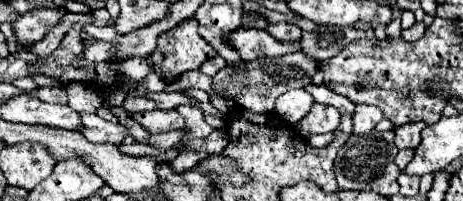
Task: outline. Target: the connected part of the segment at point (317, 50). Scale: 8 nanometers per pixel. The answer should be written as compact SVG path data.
M318 26L316 30L302 30L300 38L300 52L308 58L324 62L344 50L356 38L364 38L366 32L358 28L336 28L336 26Z

